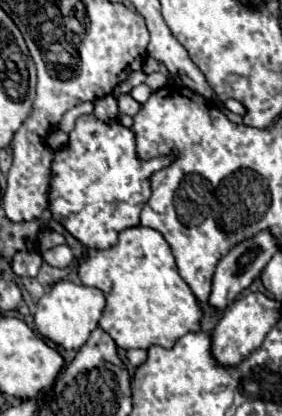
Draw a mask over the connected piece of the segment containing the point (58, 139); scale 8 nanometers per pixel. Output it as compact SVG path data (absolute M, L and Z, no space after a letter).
M54 129L54 131L50 133L50 137L48 137L48 145L50 145L54 151L62 149L66 143L68 143L68 133L64 133L64 131L60 131L60 129Z

